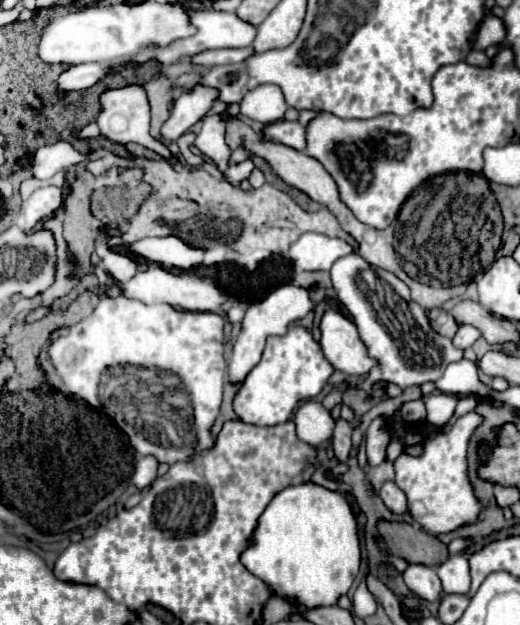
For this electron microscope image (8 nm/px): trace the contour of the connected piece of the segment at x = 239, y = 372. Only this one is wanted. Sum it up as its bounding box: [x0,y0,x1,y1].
[229,285,319,383]

